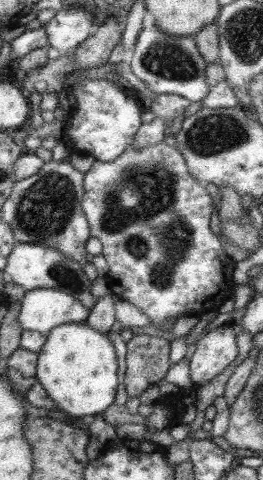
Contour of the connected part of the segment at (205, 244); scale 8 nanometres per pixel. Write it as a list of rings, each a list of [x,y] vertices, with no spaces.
[[[165,142],[146,146],[145,148],[136,147],[131,144],[117,159],[109,162],[95,160],[91,169],[85,173],[83,183],[85,188],[84,198],[82,199],[83,213],[90,225],[91,237],[97,238],[103,244],[101,255],[105,257],[109,265],[107,276],[111,277],[113,281],[117,281],[117,285],[123,288],[123,292],[120,292],[118,297],[136,305],[136,307],[149,317],[150,324],[159,328],[160,332],[165,331],[161,328],[164,323],[169,323],[170,321],[176,322],[183,315],[195,314],[200,316],[208,310],[220,309],[225,299],[231,297],[232,290],[235,288],[233,270],[236,262],[227,256],[223,245],[221,245],[221,241],[215,236],[215,233],[213,233],[209,226],[211,213],[213,213],[211,194],[207,192],[203,183],[197,181],[197,179],[193,179],[189,174],[185,158],[177,147],[169,146]]]

